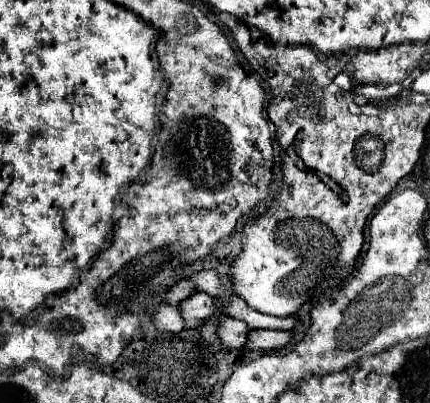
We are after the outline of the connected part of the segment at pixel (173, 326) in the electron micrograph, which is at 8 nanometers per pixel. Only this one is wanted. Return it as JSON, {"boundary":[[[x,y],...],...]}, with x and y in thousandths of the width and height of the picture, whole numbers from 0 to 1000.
{"boundary":[[[377,754],[363,764],[363,779],[353,779],[353,799],[363,809],[363,819],[372,824],[419,824],[428,819],[428,794],[414,774],[409,759],[391,759],[391,754]]]}

